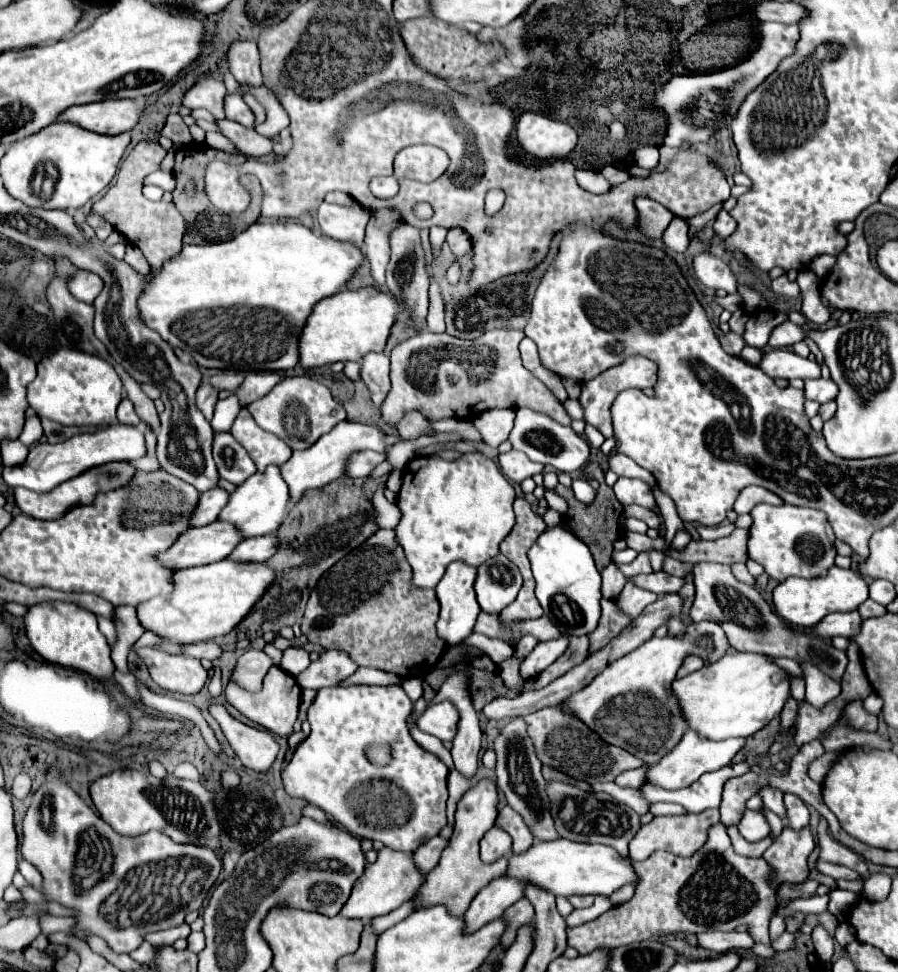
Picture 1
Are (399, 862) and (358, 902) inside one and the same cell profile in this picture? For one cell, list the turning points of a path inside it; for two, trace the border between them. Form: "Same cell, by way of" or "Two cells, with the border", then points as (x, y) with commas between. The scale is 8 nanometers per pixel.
Same cell, by way of (385, 885)

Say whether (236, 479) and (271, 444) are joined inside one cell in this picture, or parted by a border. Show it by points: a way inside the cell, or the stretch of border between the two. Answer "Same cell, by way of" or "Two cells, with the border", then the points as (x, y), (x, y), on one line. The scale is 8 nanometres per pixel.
Two cells, with the border (230, 432), (249, 452), (257, 466), (258, 472)

